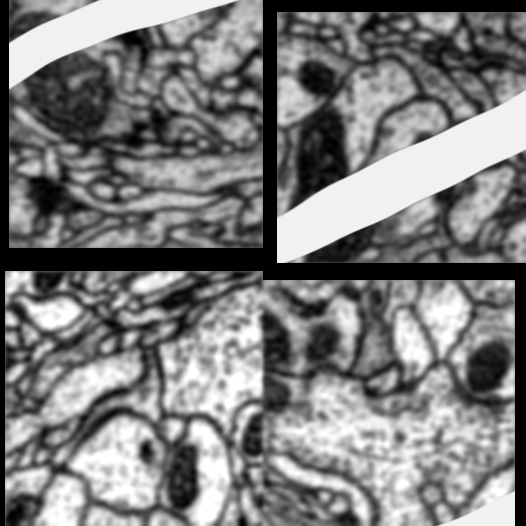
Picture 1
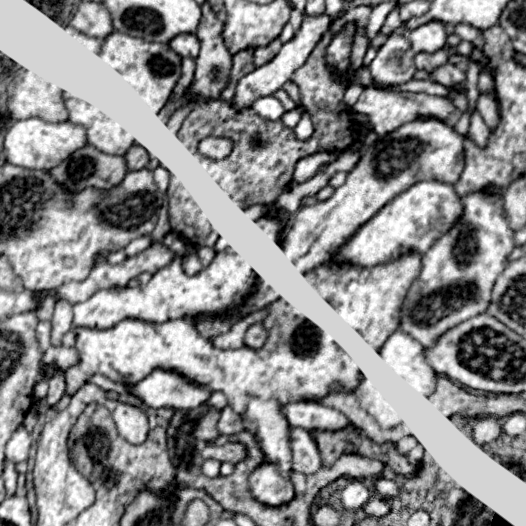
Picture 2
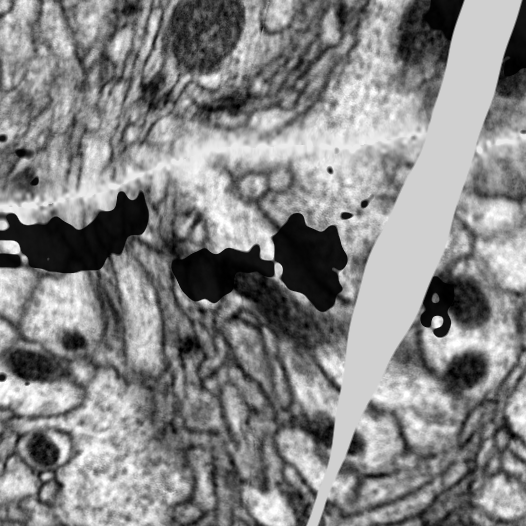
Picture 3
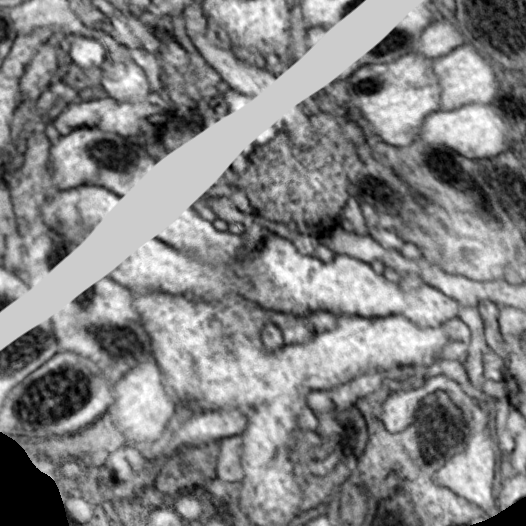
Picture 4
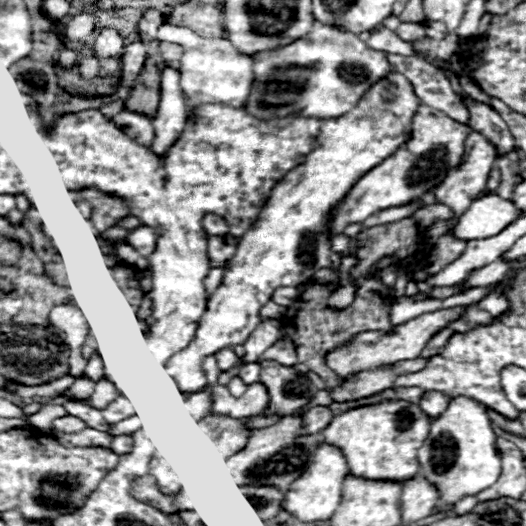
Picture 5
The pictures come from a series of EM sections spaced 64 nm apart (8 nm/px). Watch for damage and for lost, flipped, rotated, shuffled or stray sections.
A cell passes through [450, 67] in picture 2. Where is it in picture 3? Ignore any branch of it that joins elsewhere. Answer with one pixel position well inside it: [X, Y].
[373, 490]

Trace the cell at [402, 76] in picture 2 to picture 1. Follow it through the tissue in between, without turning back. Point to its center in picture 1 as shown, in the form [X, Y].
[157, 280]

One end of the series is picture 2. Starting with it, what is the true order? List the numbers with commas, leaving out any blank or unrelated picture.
2, 4, 5, 3, 1

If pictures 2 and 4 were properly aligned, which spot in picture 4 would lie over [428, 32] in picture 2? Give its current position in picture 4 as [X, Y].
[85, 43]

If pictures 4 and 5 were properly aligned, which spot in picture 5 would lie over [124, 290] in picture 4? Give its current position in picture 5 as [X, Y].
[339, 112]

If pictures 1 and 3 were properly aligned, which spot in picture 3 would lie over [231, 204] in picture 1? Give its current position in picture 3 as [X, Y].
[62, 163]

